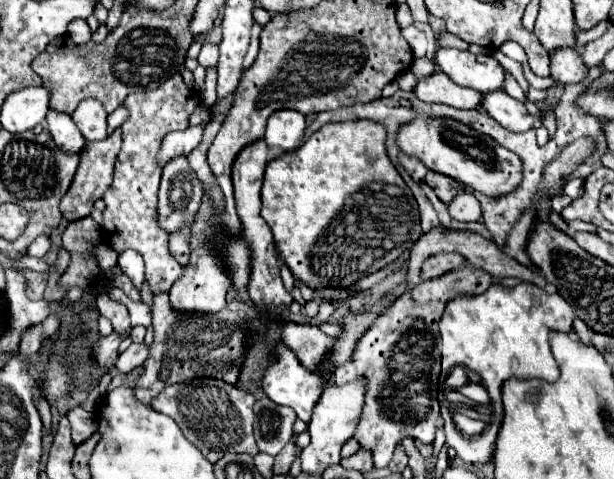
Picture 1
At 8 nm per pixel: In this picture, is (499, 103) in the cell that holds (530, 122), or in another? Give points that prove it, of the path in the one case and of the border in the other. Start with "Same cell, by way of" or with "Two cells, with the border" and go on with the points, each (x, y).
Same cell, by way of (527, 122), (515, 112)

